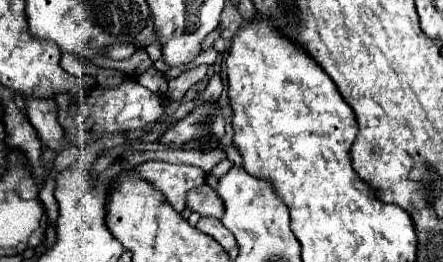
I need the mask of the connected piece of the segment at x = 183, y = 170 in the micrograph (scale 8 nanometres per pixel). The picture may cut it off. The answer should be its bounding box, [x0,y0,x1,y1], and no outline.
[136,160,206,212]

